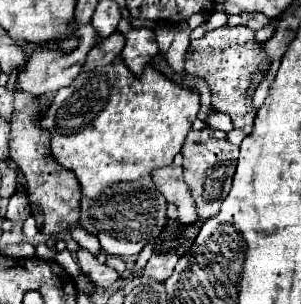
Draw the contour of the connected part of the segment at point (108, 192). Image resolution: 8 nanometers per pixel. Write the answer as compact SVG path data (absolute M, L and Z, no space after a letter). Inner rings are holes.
M111 63L107 67L99 67L95 71L89 71L89 73L79 73L75 77L75 81L63 89L59 89L51 101L51 105L47 107L45 115L41 117L41 123L45 131L49 131L51 135L51 155L57 159L59 165L63 165L65 169L73 171L73 175L79 179L79 187L83 191L83 197L81 197L81 229L85 229L87 233L95 235L103 247L103 251L107 255L117 255L117 257L131 257L131 255L137 255L147 243L155 241L159 237L159 233L163 231L165 227L165 211L167 211L167 201L163 199L163 195L159 195L157 187L153 185L151 181L151 171L159 169L159 167L167 167L173 163L173 157L181 151L183 143L185 143L185 137L187 133L191 131L191 125L193 121L197 119L197 113L199 113L199 95L195 91L187 91L185 87L169 81L165 75L161 75L157 69L153 67L145 67L145 73L143 77L133 77L133 73L123 65L123 63ZM121 213L121 227L109 227L107 225L107 219L113 219Z

